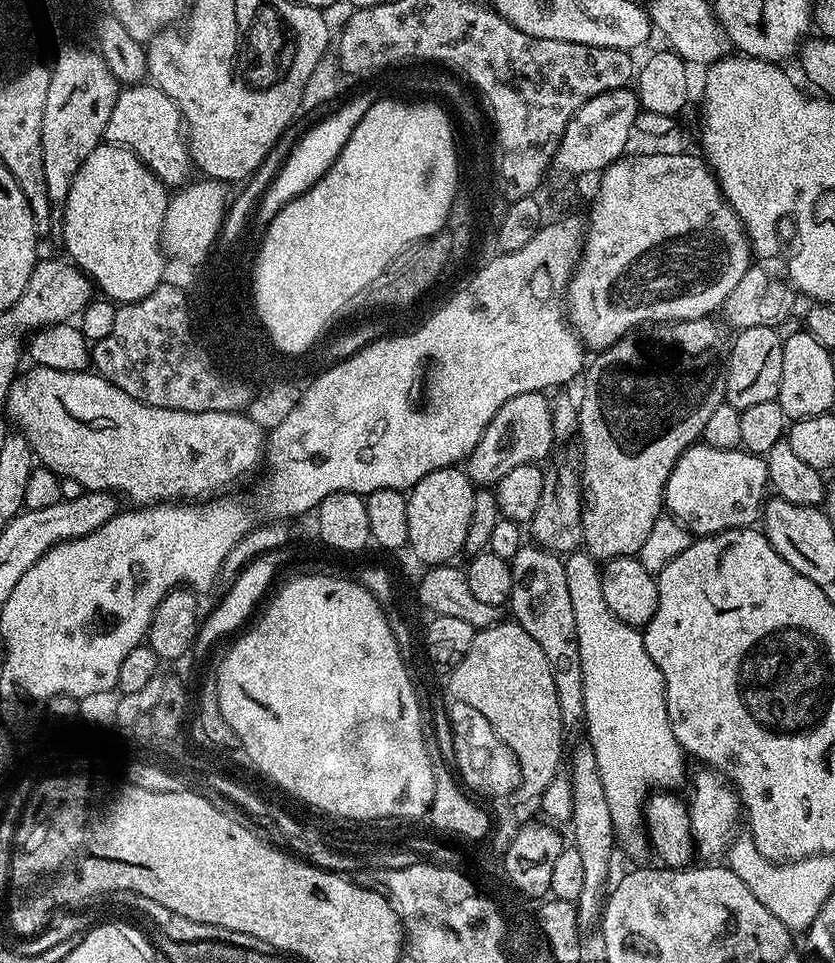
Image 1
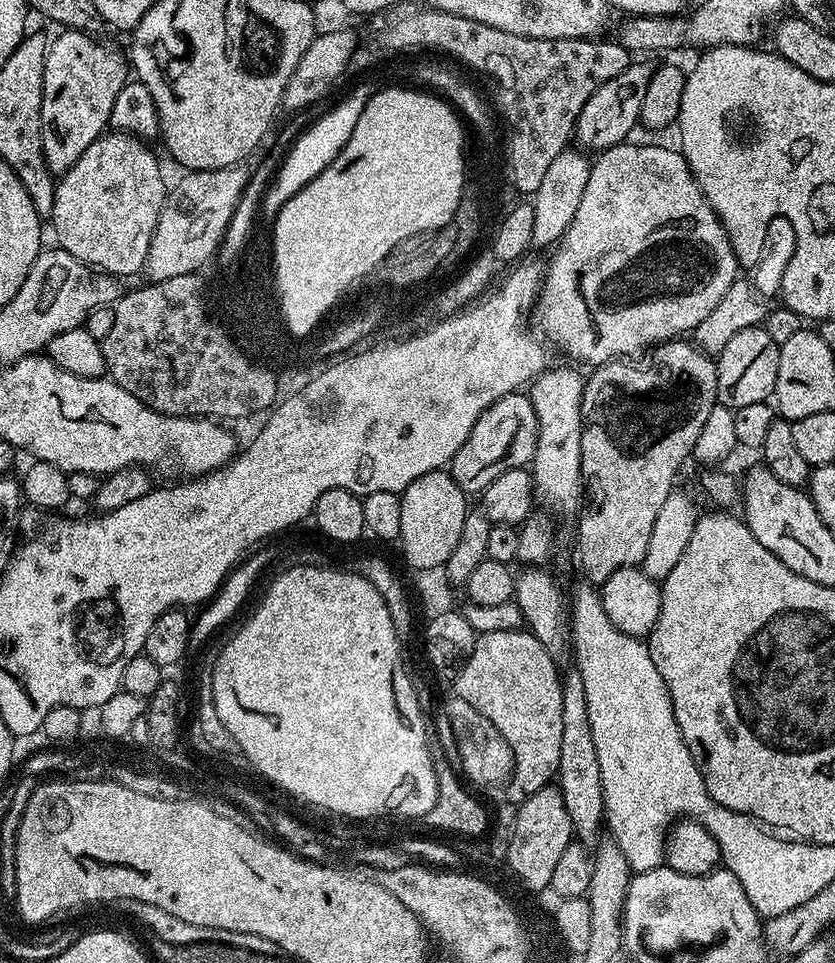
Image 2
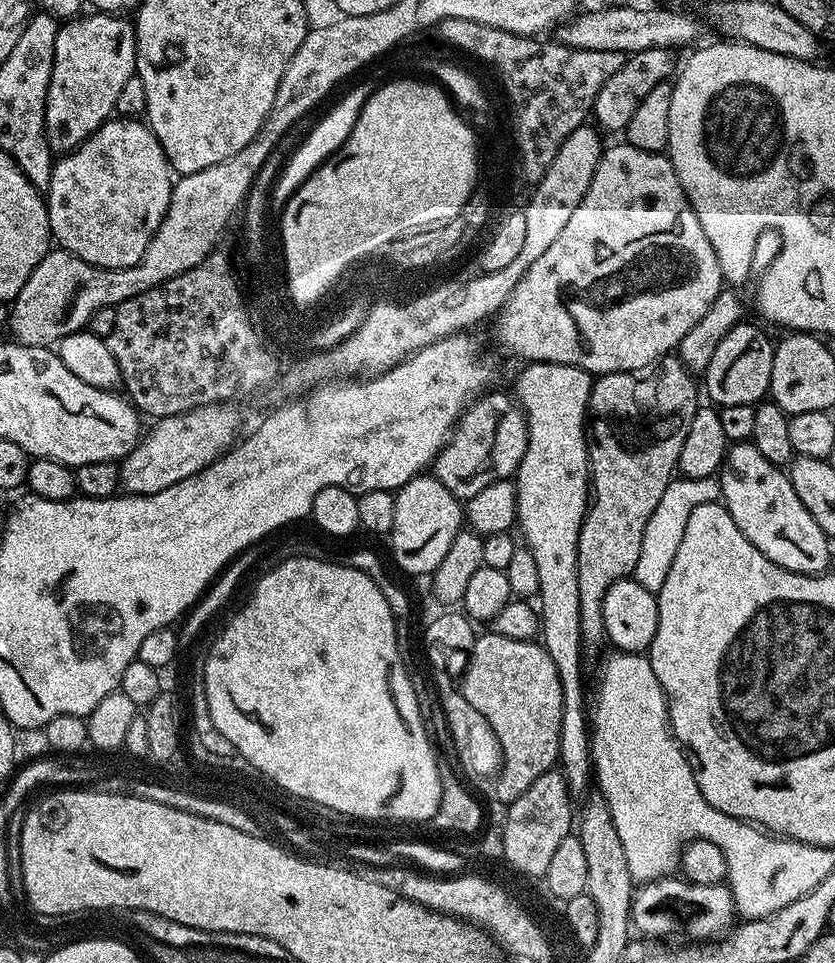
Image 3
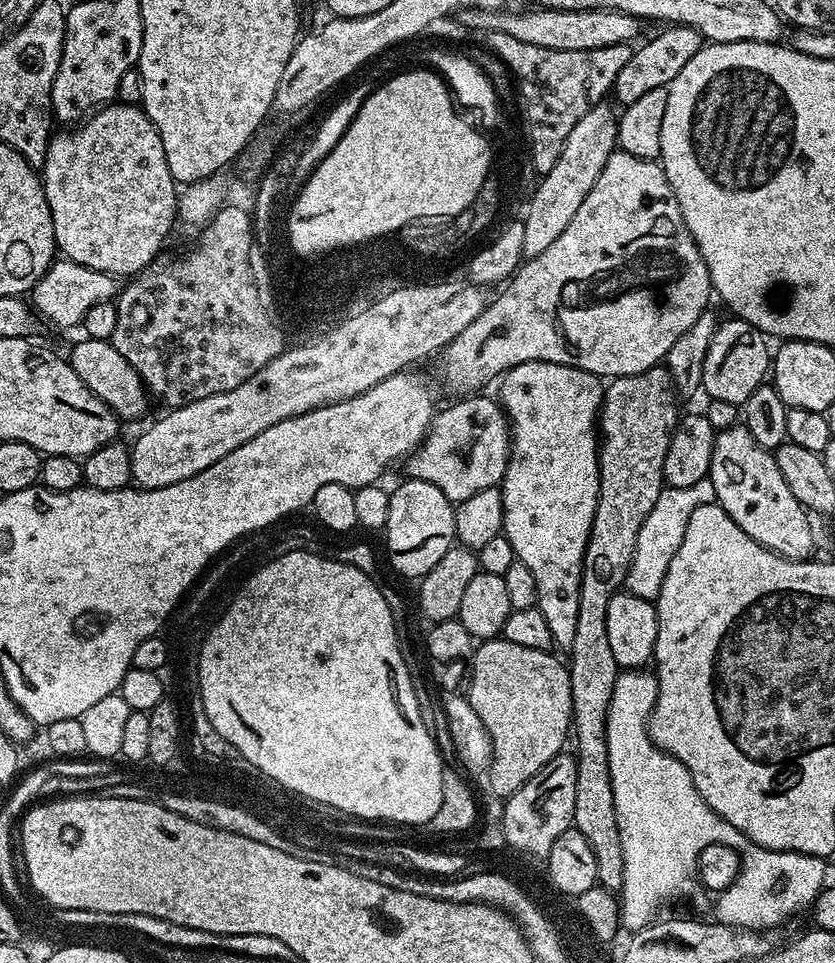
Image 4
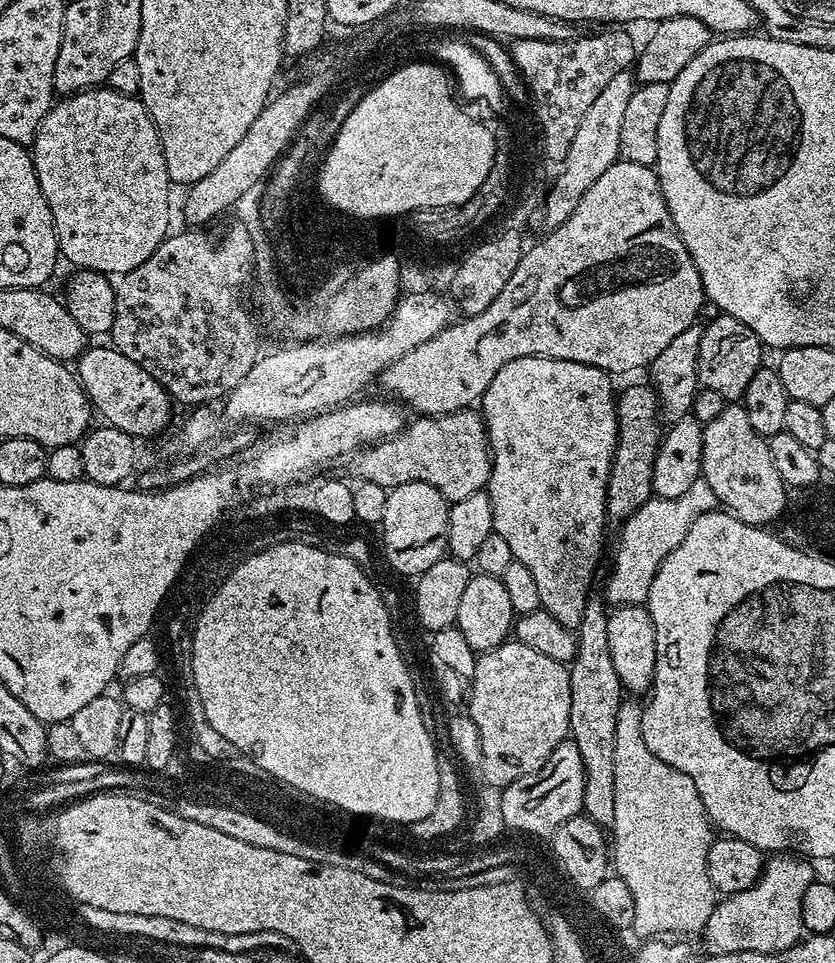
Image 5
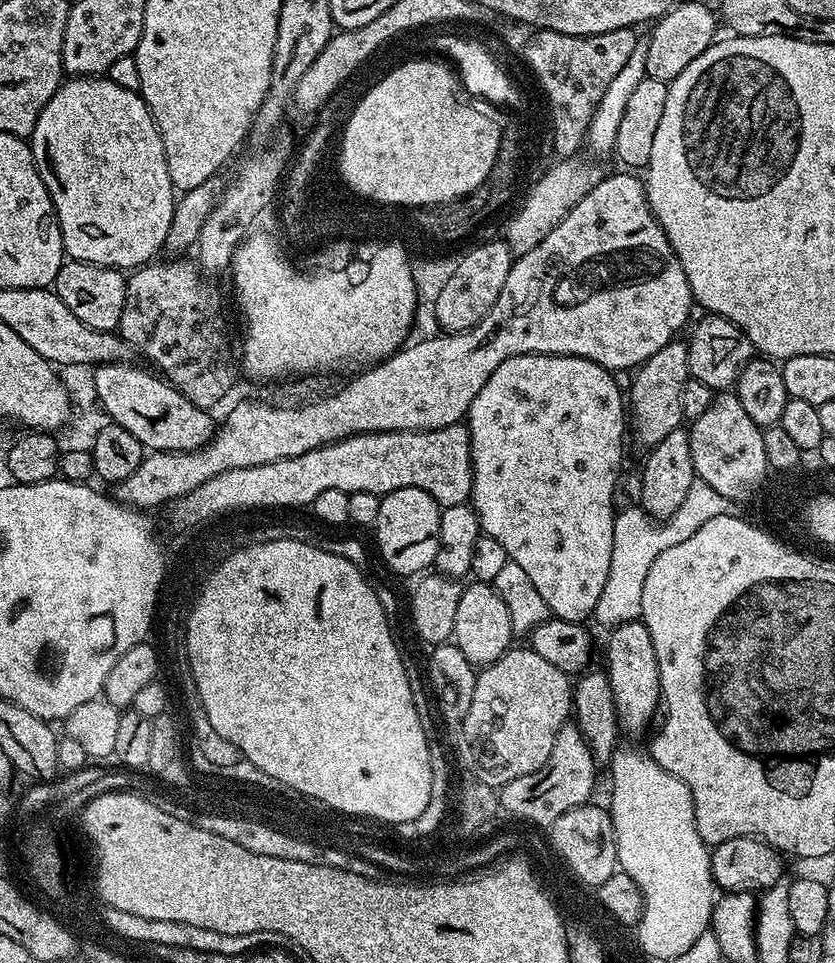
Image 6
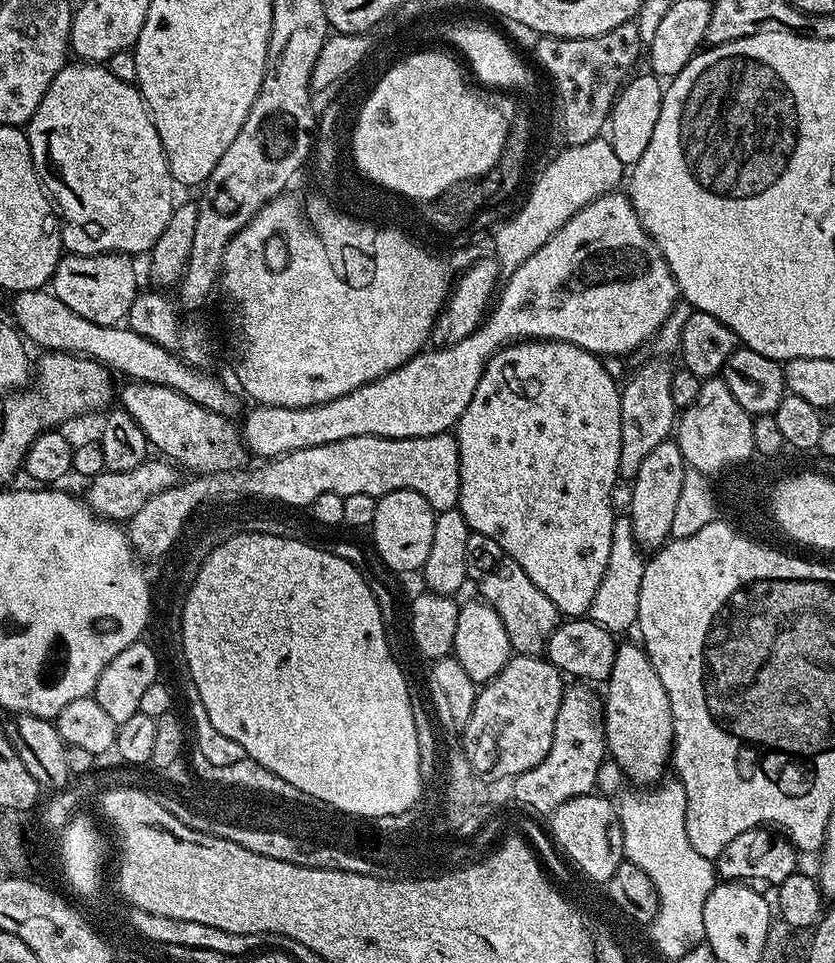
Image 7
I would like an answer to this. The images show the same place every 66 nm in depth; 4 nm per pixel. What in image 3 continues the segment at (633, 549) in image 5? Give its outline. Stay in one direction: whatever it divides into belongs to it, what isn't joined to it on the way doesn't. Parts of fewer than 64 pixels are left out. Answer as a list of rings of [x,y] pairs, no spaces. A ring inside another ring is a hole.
[[[716,476],[706,478],[674,478],[666,486],[654,514],[650,514],[650,522],[646,522],[646,534],[642,538],[642,550],[638,554],[638,566],[634,579],[646,590],[659,593],[662,582],[666,582],[666,574],[670,574],[670,566],[674,566],[674,554],[678,554],[678,542],[682,542],[682,534],[686,534],[686,521],[690,518],[690,510],[703,504],[714,504],[721,499],[720,481]]]

